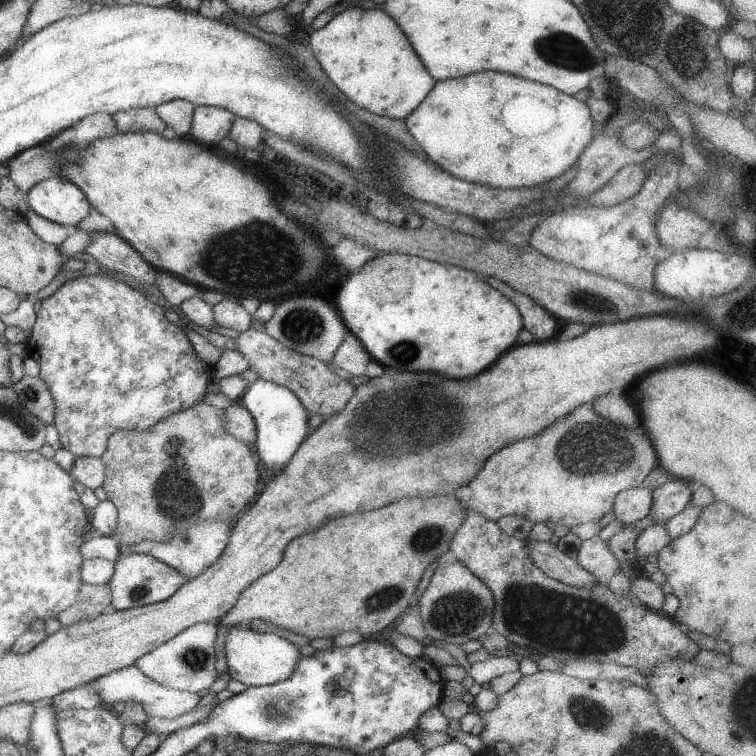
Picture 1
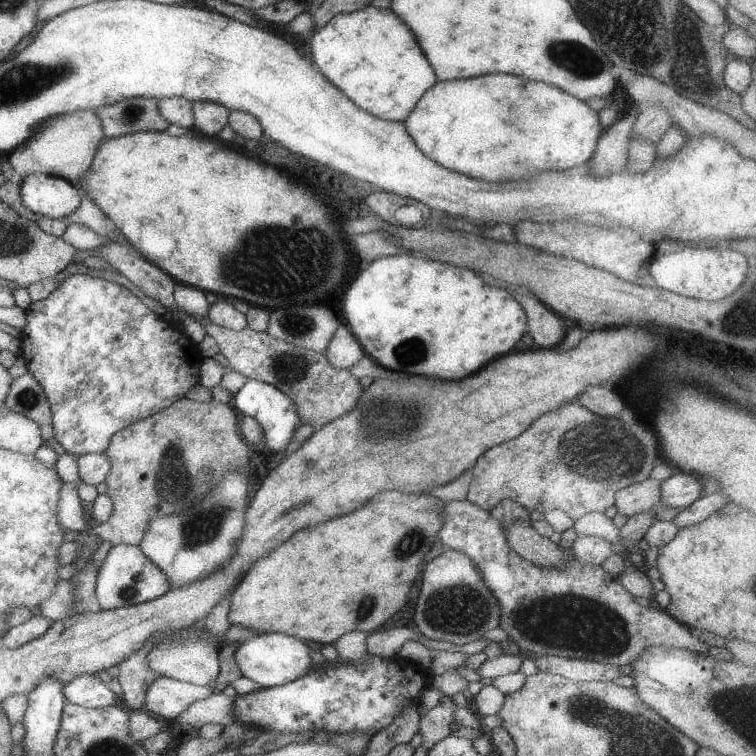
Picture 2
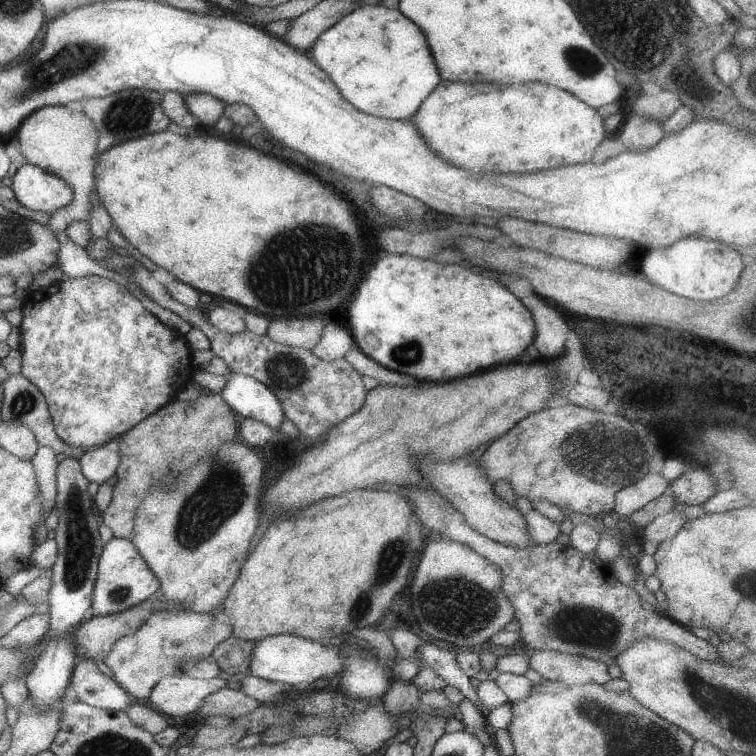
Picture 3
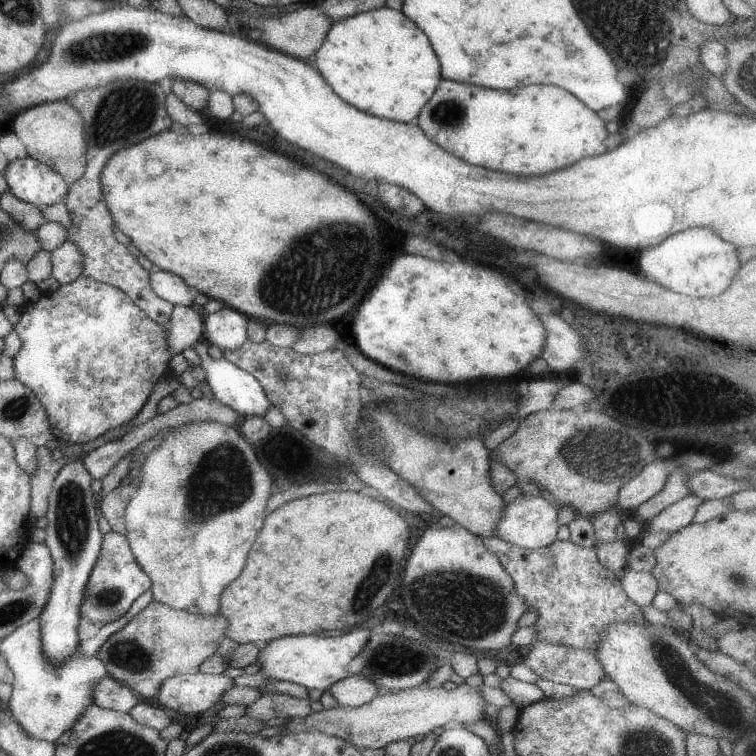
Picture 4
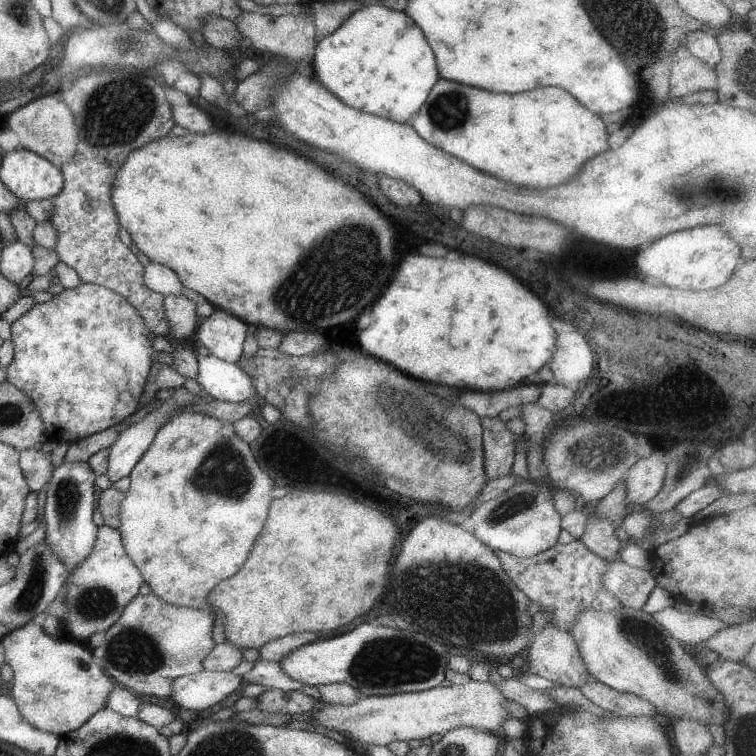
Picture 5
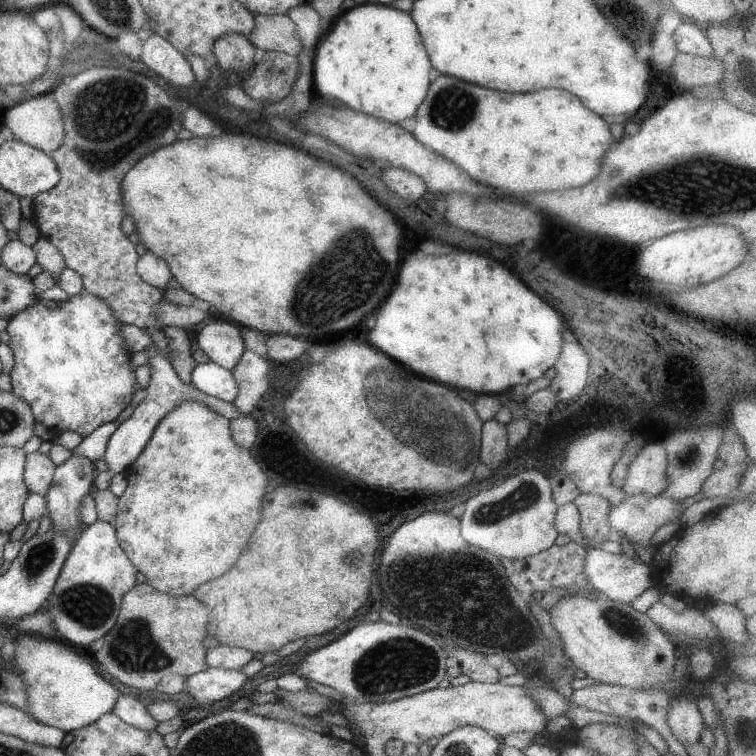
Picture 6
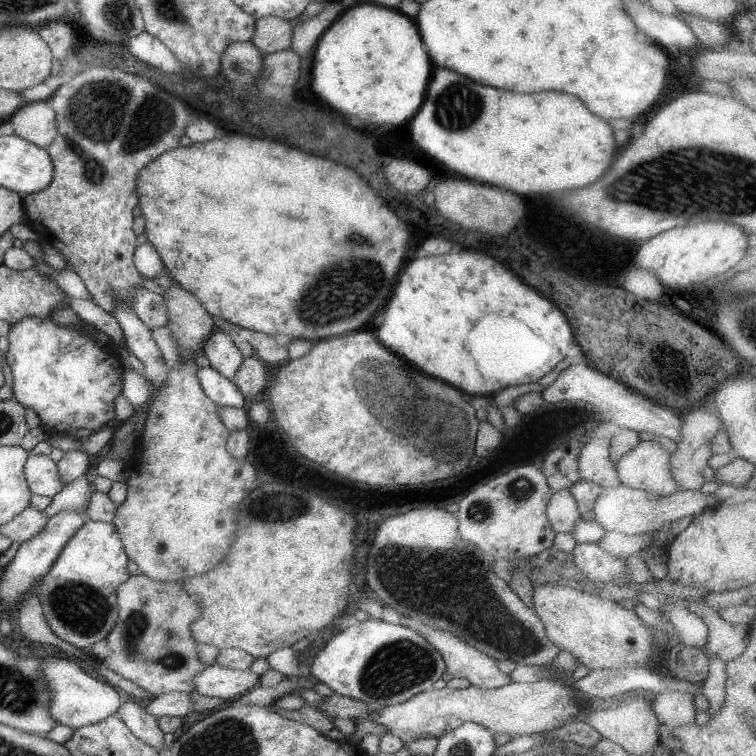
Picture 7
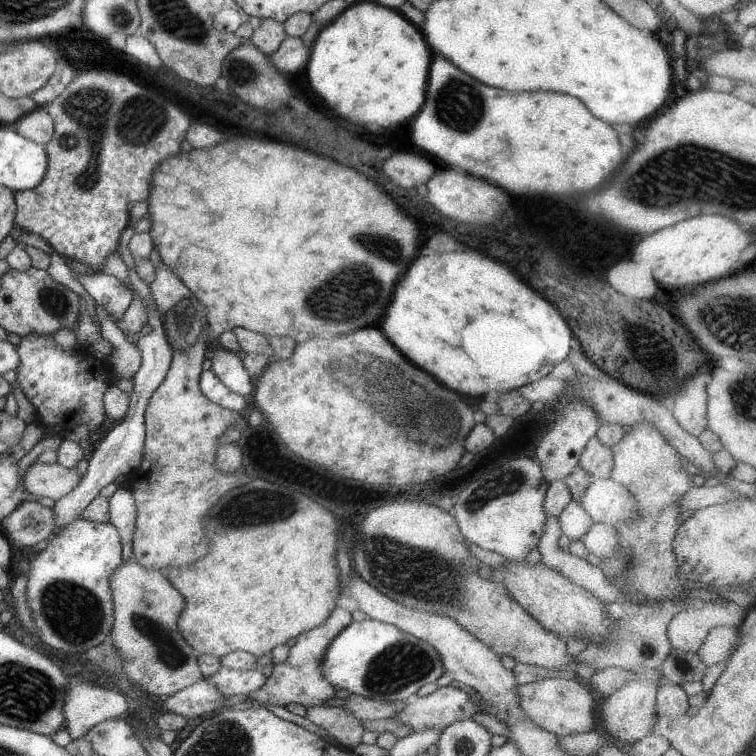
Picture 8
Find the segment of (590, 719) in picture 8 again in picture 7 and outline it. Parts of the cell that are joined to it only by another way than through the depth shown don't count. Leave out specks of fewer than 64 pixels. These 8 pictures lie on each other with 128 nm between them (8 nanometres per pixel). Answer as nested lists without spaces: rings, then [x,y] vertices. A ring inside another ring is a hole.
[[[548,679],[532,683],[512,682],[494,690],[482,690],[472,685],[462,690],[431,688],[401,704],[376,709],[368,719],[385,727],[387,733],[398,736],[404,743],[432,737],[438,739],[443,733],[466,722],[481,725],[493,733],[507,733],[512,736],[548,734],[572,722],[572,718],[576,719],[581,705],[576,702],[575,694],[576,690],[569,686]]]

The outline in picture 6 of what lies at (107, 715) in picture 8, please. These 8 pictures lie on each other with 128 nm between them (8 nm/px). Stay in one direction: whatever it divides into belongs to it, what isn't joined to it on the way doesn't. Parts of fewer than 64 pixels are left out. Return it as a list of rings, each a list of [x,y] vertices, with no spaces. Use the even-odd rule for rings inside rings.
[[[26,633],[15,641],[14,658],[27,689],[28,711],[39,723],[69,733],[110,713],[118,702],[121,692],[102,678],[69,643]]]

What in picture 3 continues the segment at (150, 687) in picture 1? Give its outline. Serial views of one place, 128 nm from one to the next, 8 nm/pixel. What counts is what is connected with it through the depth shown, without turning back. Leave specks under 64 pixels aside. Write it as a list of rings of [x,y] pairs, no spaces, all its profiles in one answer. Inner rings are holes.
[[[186,673],[166,676],[152,688],[150,704],[160,713],[185,717],[197,713],[206,696],[227,688],[228,681],[220,678],[190,678]]]

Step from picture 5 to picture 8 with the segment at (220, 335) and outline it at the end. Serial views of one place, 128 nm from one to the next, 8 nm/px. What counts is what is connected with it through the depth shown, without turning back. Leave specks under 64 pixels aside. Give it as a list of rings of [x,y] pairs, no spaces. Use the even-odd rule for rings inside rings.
[[[221,347],[214,352],[211,361],[212,372],[231,391],[242,396],[248,396],[252,392],[254,380],[252,380],[249,372],[246,370],[243,360],[236,353]]]

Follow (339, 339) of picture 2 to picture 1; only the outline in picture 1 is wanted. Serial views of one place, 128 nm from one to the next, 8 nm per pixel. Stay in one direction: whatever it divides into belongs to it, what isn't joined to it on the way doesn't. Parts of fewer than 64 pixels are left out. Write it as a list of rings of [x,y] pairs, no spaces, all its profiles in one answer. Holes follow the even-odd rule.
[[[348,333],[344,342],[338,347],[331,364],[350,372],[353,376],[360,376],[365,374],[370,361],[372,358],[363,344],[356,336]]]

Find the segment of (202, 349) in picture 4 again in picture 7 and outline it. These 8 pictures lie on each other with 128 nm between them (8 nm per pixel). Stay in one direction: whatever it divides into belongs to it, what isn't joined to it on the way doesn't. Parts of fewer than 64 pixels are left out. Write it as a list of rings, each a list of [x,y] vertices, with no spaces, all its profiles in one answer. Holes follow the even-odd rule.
[[[211,367],[200,368],[198,380],[200,380],[203,392],[218,407],[244,408],[245,397],[238,381],[224,378],[220,372]]]

